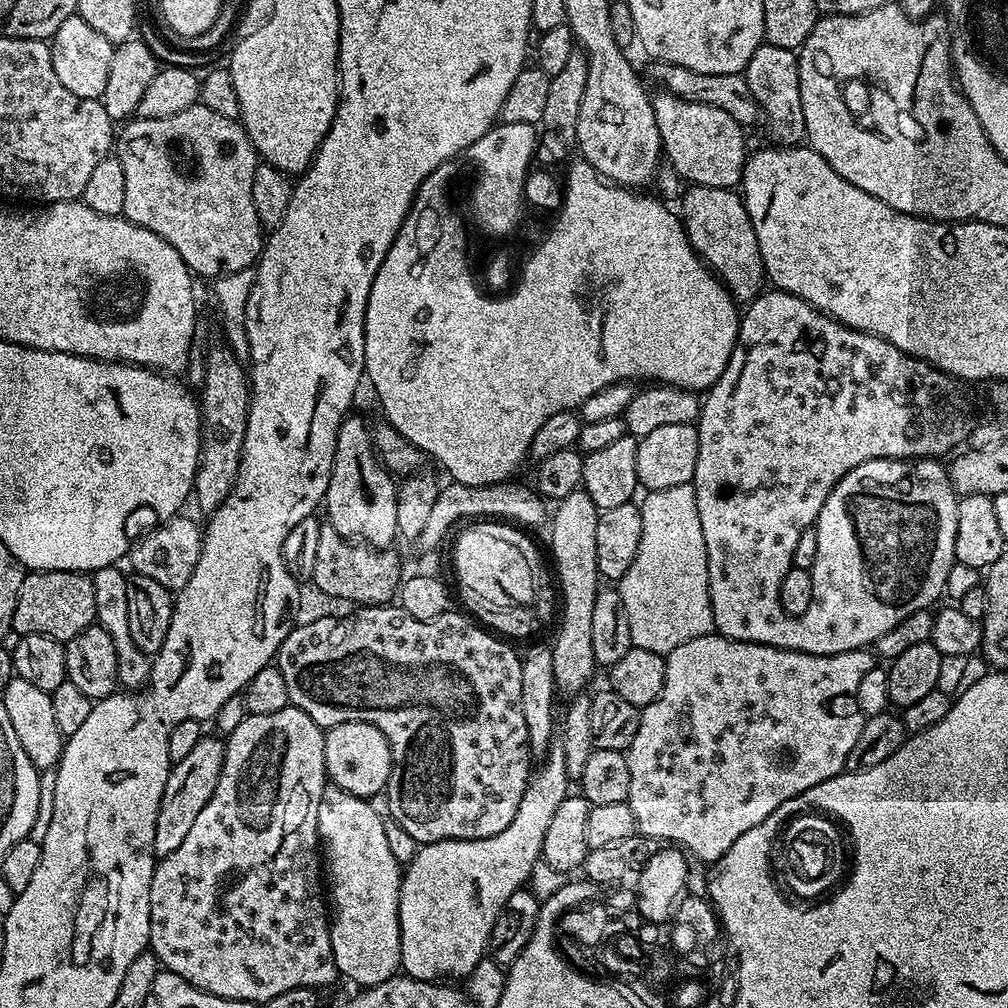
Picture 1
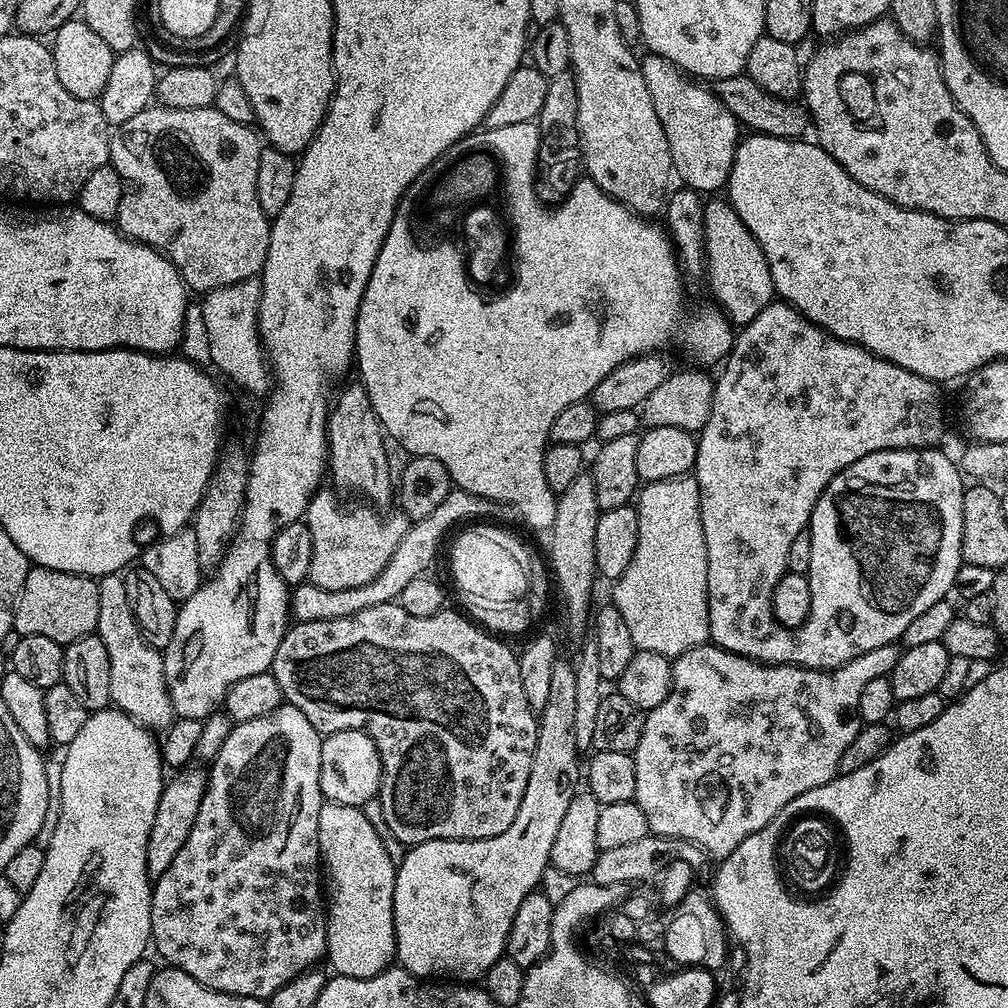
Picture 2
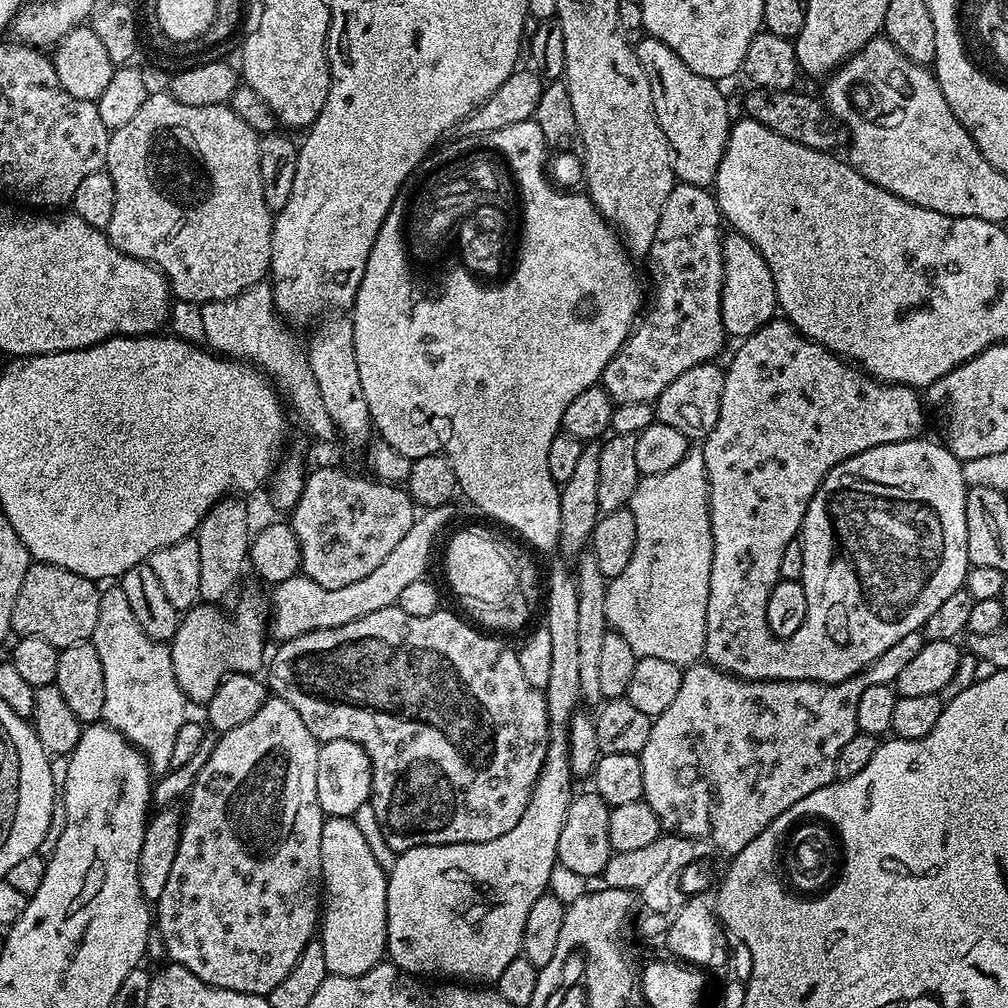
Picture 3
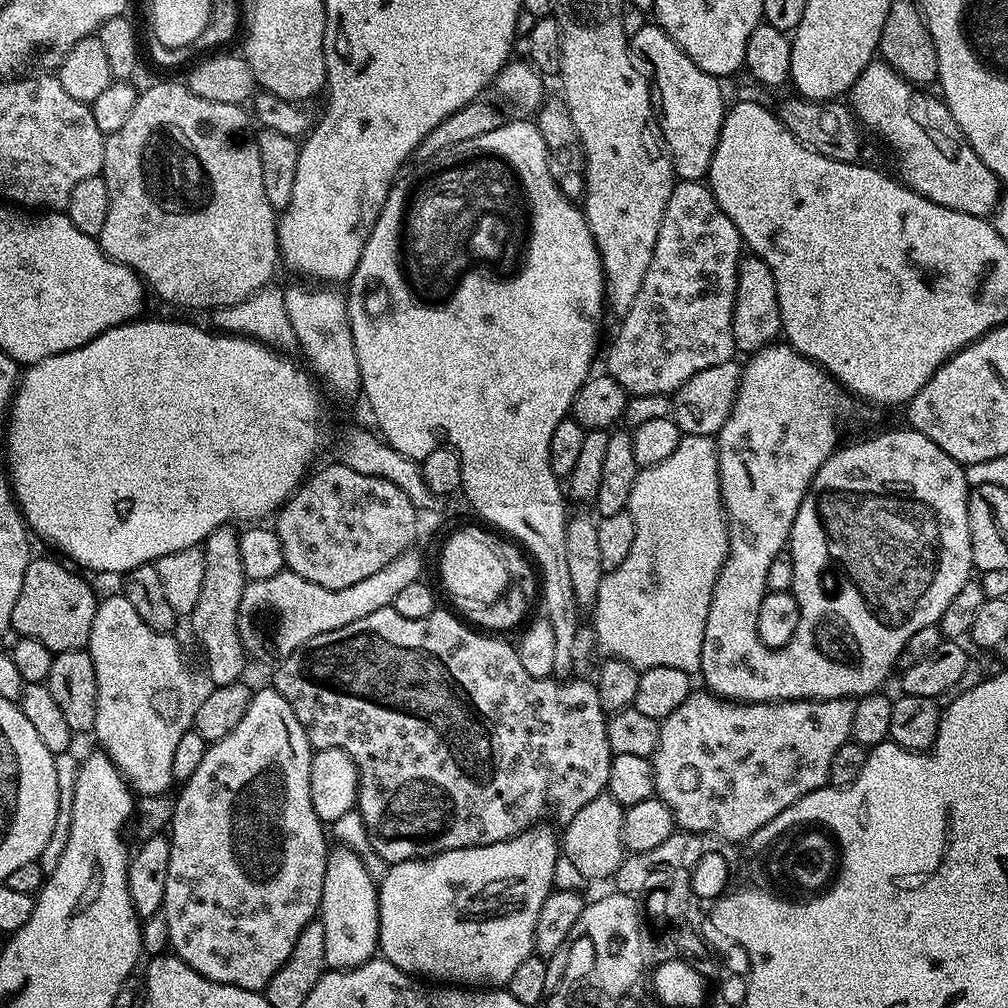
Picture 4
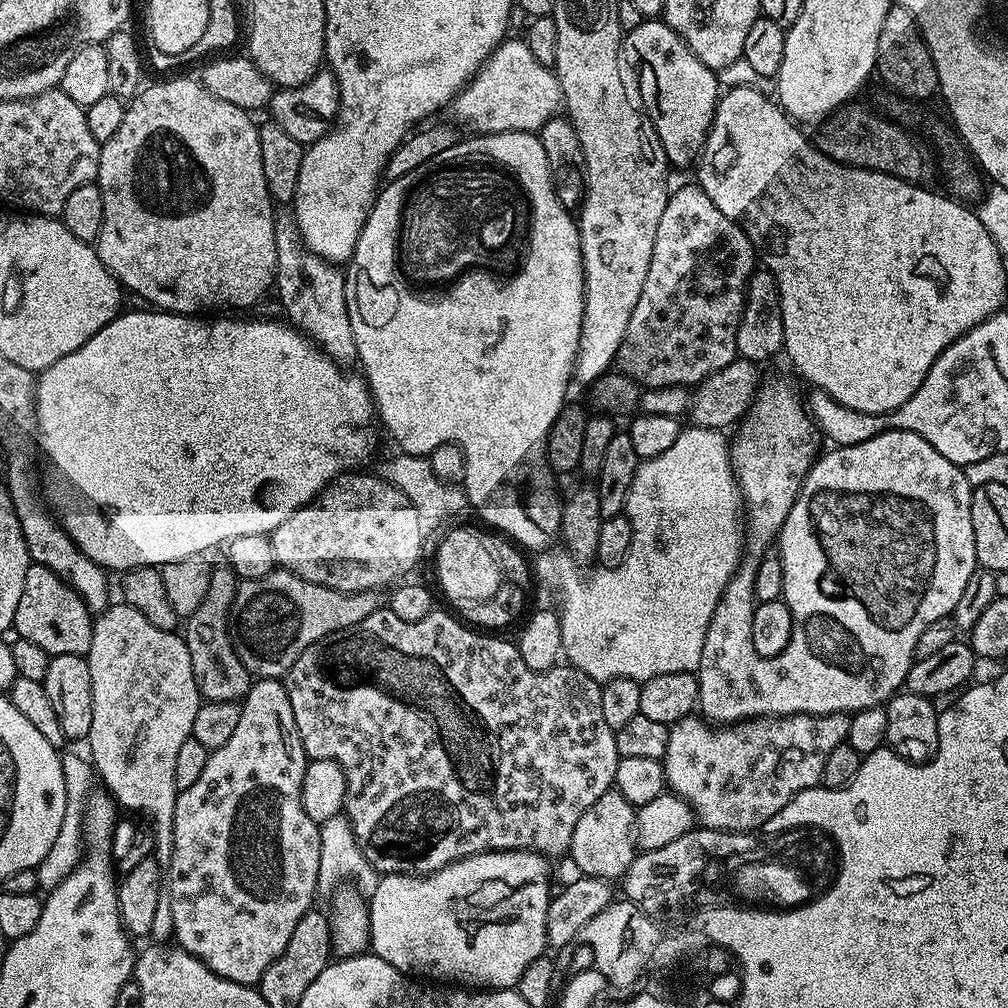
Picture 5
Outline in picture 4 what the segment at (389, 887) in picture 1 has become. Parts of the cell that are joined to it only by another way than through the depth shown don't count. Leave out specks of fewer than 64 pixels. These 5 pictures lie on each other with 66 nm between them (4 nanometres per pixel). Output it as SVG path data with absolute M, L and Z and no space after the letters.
M349 846L336 847L328 854L318 919L324 927L325 965L332 970L343 970L357 968L377 955L380 946L380 894L377 881L372 881L360 857L363 855Z

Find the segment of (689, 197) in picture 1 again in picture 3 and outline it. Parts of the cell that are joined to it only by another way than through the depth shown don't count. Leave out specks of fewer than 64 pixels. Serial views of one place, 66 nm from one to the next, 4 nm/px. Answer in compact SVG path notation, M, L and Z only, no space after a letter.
M732 230L729 233L724 236L722 246L722 320L725 333L729 337L736 336L735 339L741 340L775 319L778 305L774 278L770 274L770 266L766 266L766 258L762 258L758 249L740 232Z

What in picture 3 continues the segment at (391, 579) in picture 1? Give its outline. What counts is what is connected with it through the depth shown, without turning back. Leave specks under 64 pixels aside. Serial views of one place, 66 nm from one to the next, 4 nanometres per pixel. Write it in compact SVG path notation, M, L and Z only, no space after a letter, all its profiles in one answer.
M313 467L305 477L304 490L295 508L290 512L290 523L300 547L303 575L318 582L318 586L326 586L326 590L338 590L338 586L350 586L350 582L366 578L366 574L371 574L390 555L390 550L394 550L394 546L406 538L406 530L410 530L418 518L417 513L412 513L413 500L403 487L375 478L367 480L364 476L343 472L342 468Z

